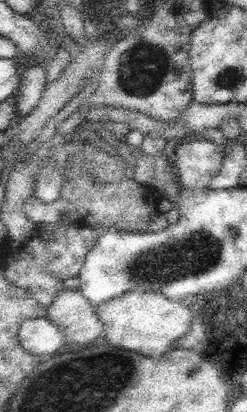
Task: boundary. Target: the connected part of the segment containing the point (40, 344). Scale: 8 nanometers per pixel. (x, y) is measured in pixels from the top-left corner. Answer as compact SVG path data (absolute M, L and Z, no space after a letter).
M46 317L29 318L23 321L18 331L17 339L23 349L32 354L53 355L61 347L65 347L63 332L55 322Z

